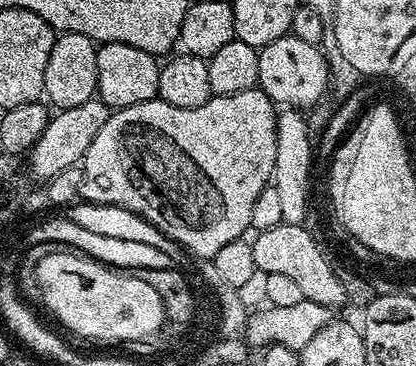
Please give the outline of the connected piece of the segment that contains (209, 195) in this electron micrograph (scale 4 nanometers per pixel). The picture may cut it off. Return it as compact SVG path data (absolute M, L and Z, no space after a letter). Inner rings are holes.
M256 86L249 90L241 90L239 96L212 95L211 101L205 106L197 106L192 112L183 112L181 106L169 106L162 102L148 102L129 106L126 110L115 110L111 119L93 138L93 146L84 154L81 161L83 181L79 187L79 196L87 202L109 202L115 207L127 208L131 212L142 216L152 226L165 232L169 239L173 239L184 250L189 250L195 256L213 258L221 246L226 246L231 240L240 239L241 234L249 228L249 218L253 214L253 202L257 194L261 194L264 186L272 183L272 160L277 157L277 126L273 119L273 105L268 96L263 94L262 88Z

